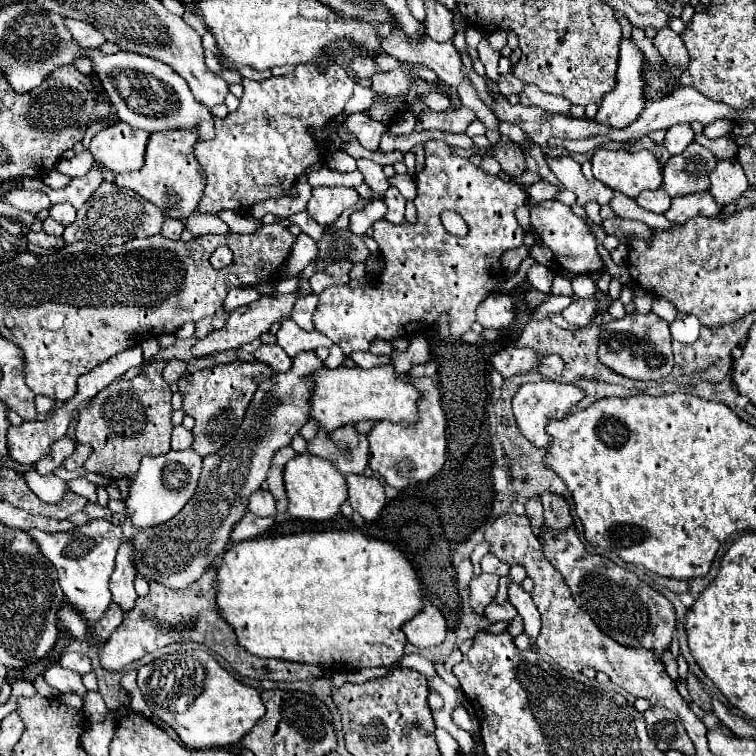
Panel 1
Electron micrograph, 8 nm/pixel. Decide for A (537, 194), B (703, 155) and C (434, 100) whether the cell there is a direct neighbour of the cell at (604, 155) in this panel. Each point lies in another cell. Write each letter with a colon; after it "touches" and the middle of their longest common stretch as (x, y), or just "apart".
A: apart
B: touches (662, 176)
C: apart

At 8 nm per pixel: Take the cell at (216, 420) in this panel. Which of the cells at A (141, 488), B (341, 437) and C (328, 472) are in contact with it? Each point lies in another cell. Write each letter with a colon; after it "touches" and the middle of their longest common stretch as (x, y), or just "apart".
A: touches (196, 452)
B: apart
C: apart

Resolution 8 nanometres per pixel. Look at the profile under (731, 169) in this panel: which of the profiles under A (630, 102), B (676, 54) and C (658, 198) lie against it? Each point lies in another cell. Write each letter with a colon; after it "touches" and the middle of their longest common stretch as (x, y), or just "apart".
A: apart
B: apart
C: apart

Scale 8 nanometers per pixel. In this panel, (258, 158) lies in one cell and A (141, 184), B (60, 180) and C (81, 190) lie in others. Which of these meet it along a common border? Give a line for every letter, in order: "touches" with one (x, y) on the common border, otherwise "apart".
A: touches (202, 169)
B: apart
C: apart

